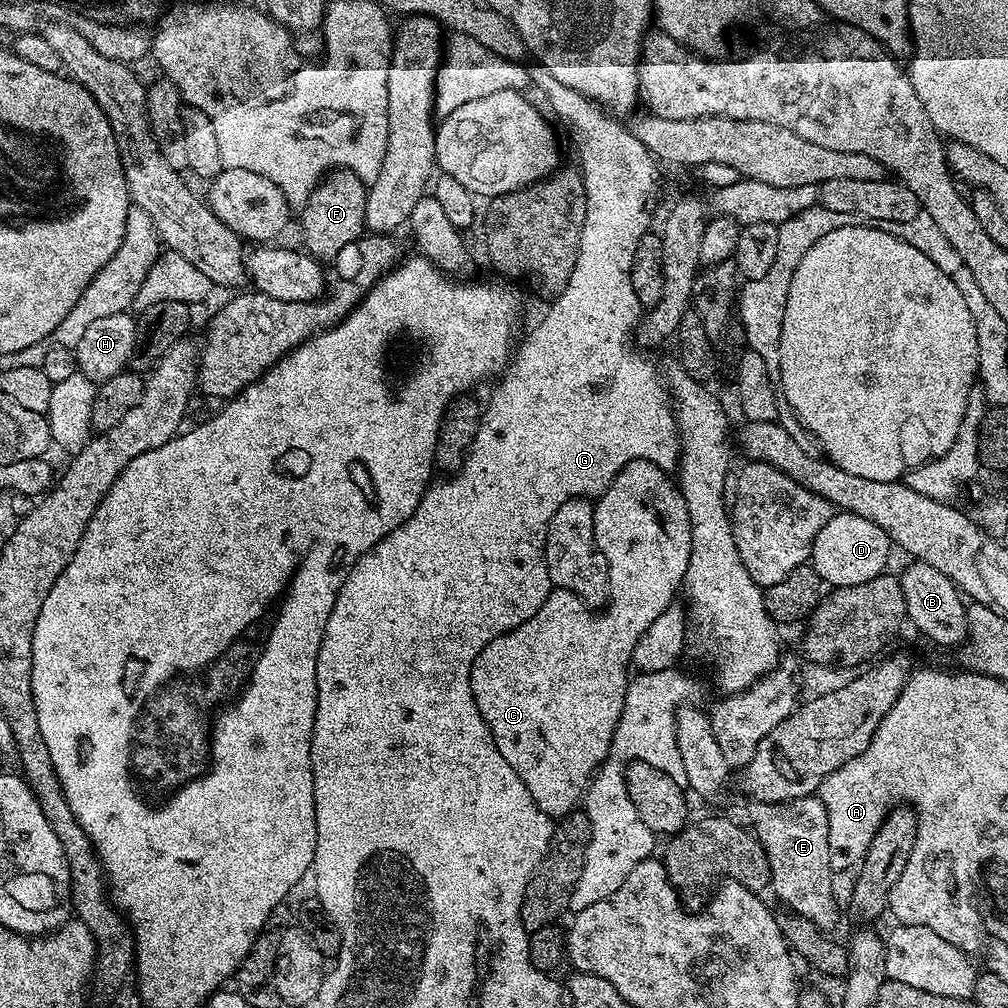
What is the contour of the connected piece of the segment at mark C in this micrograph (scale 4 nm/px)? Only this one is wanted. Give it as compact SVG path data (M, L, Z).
M631 460L595 501L594 530L597 537L620 540L624 547L610 552L611 563L640 564L640 576L620 576L611 581L603 614L586 607L565 588L556 588L548 593L546 602L542 602L526 622L507 629L484 645L472 664L470 690L498 746L498 754L510 762L514 774L518 774L526 790L530 790L530 798L534 798L536 805L550 817L563 818L581 803L592 777L608 756L618 718L622 718L635 643L681 591L686 566L690 562L692 527L677 481L668 476L671 475L654 462Z

